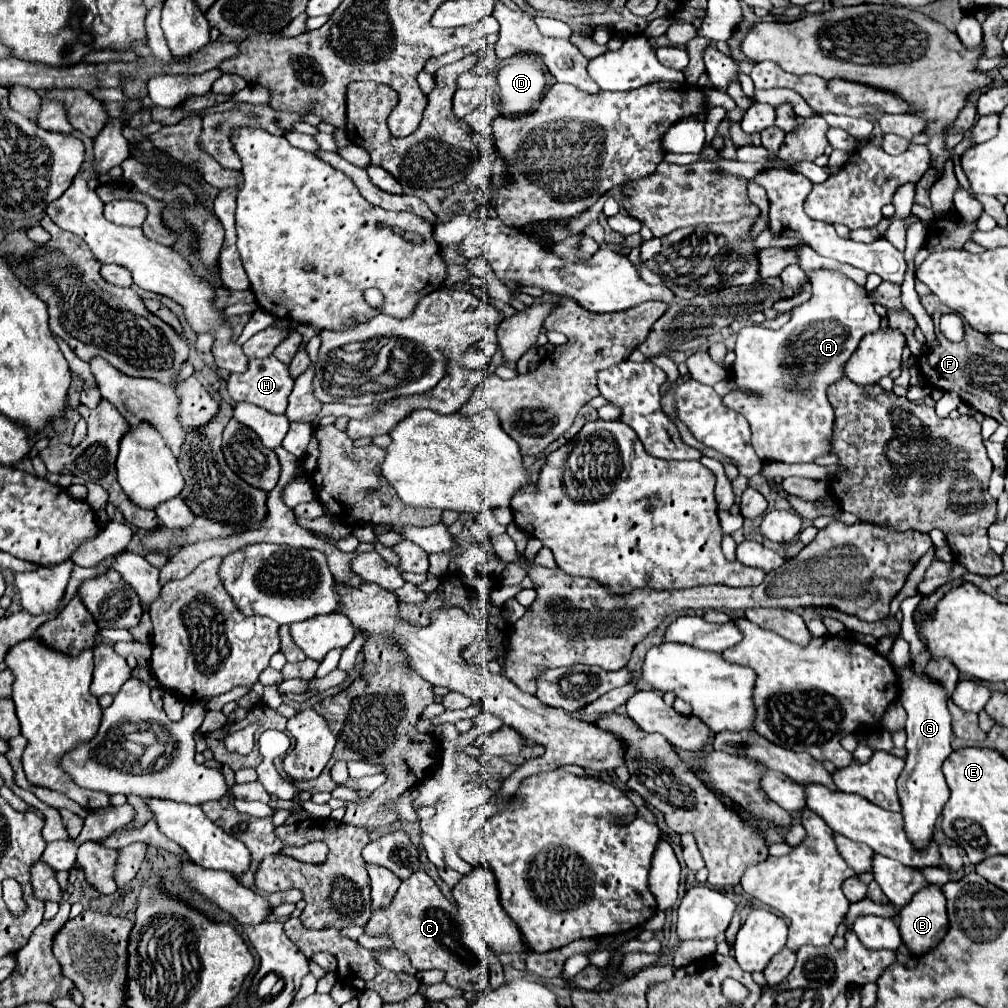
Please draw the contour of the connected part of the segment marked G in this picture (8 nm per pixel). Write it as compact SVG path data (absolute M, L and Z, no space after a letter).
M915 674L901 682L901 704L907 710L907 758L901 776L897 778L901 814L905 822L905 834L915 850L929 848L933 840L935 820L941 814L945 800L949 800L949 786L941 772L943 760L949 756L951 748L951 714L947 710L947 696L941 684L925 680L925 676Z

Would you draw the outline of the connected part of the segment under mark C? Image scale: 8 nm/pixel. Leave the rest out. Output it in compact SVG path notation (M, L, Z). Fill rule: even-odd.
M413 872L401 882L397 894L389 906L377 908L369 922L365 924L365 934L369 936L389 936L393 948L409 956L411 966L417 970L441 970L445 972L445 982L463 992L487 992L489 988L489 968L483 954L491 954L483 936L475 932L473 942L467 940L463 922L457 908L441 894L437 884L425 872Z

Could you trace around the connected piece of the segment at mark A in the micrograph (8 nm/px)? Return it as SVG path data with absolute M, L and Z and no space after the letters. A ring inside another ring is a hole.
M819 270L811 272L809 278L813 296L805 304L793 308L793 316L783 328L769 330L753 324L741 328L737 334L737 358L731 368L737 390L727 394L723 404L745 416L753 432L751 444L763 462L813 462L815 458L829 454L835 432L835 412L827 400L827 388L845 376L843 368L855 348L863 336L875 332L881 322L879 314L873 310L873 302L865 296L863 286L855 284L847 276L831 270Z

